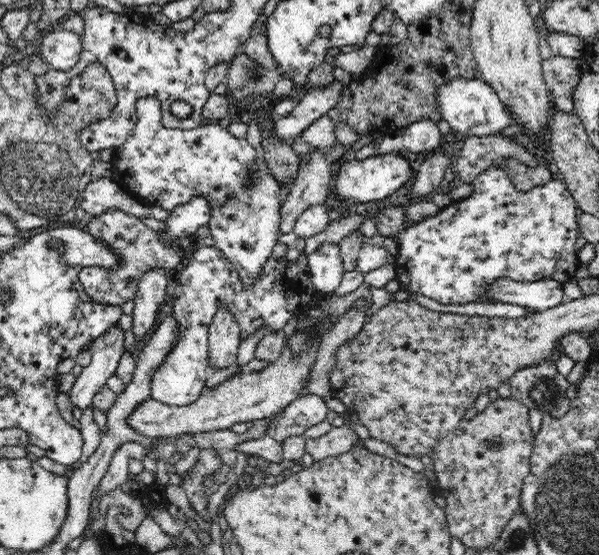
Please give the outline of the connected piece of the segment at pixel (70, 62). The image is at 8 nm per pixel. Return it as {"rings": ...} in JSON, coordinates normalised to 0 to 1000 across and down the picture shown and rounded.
{"rings":[[[93,52],[72,70],[67,103],[78,108],[90,126],[122,126],[139,97],[137,58]]]}

